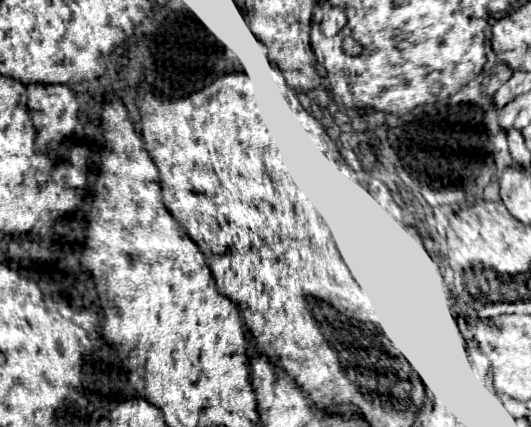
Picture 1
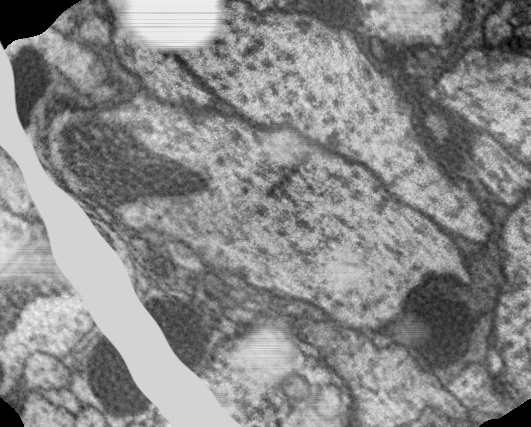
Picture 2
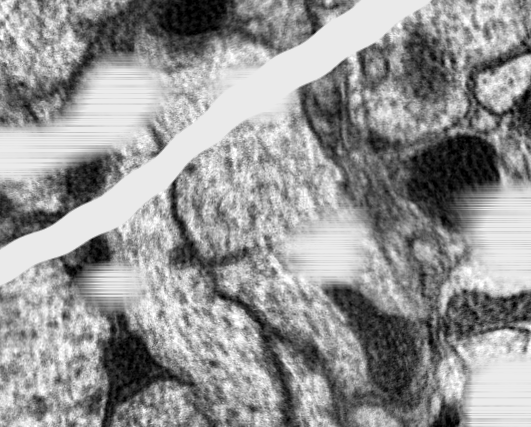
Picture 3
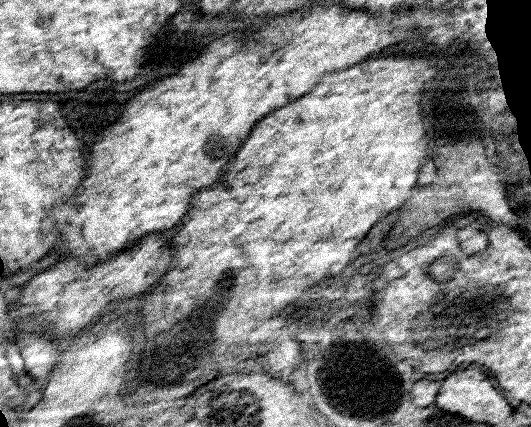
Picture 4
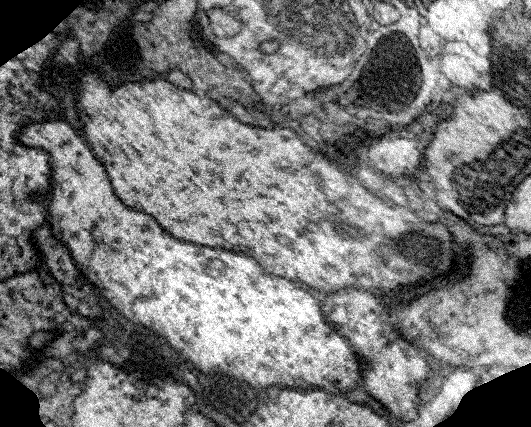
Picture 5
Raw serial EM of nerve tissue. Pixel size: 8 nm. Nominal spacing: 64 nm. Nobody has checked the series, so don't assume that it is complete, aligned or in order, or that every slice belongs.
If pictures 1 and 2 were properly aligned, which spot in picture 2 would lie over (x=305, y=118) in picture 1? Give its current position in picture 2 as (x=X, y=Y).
(x=300, y=292)

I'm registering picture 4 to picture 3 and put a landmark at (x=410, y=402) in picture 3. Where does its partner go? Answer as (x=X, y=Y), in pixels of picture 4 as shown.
(x=127, y=394)

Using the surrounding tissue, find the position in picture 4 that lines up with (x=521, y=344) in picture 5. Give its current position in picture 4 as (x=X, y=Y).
(x=54, y=425)

